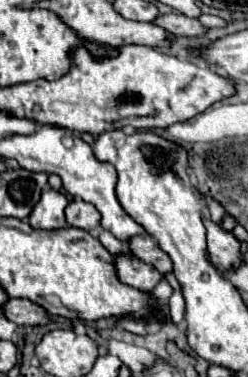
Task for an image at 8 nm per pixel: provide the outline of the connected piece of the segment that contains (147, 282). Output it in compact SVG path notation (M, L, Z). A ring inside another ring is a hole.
M123 249L119 255L115 255L113 263L115 263L119 281L129 287L135 287L139 291L149 293L161 281L161 273L157 273L157 269L153 269L153 265L143 263L127 249Z

